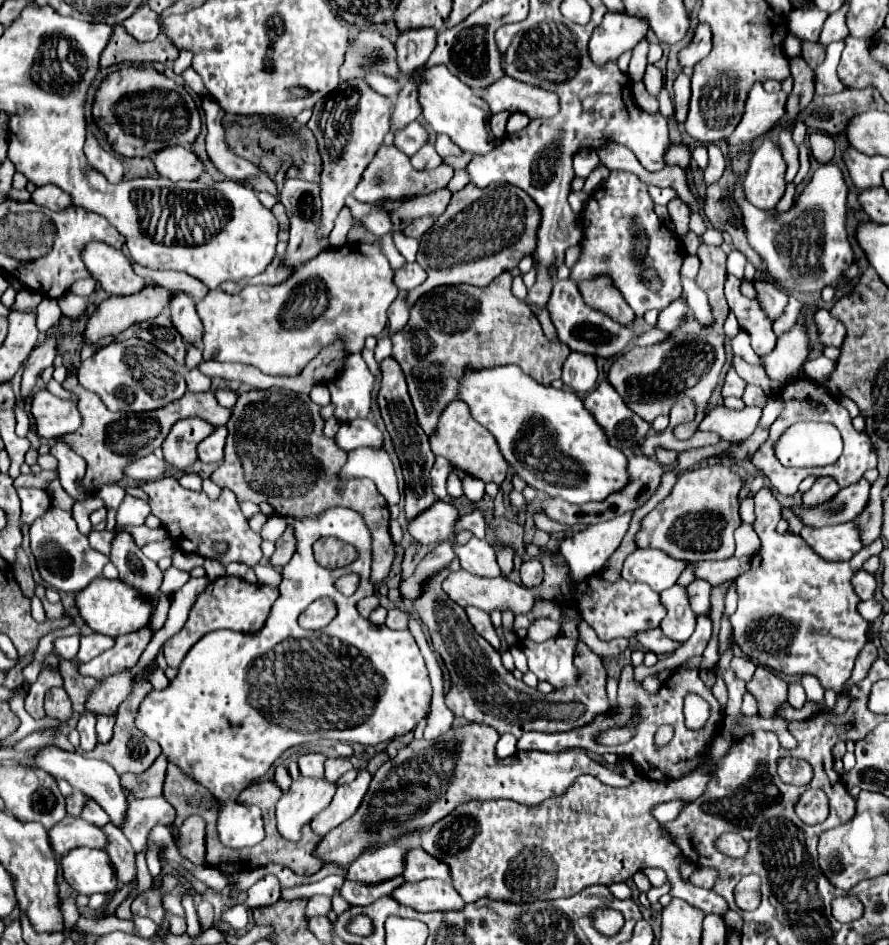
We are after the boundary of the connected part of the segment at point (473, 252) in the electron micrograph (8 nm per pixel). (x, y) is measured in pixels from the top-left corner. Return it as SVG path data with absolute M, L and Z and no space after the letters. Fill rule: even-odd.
M509 183L489 185L485 189L467 185L453 193L445 213L421 237L425 253L417 255L417 263L429 273L429 277L409 293L409 303L413 305L425 291L435 289L437 285L467 283L485 287L503 271L515 269L523 255L533 255L535 251L535 231L541 221L539 215L537 203L525 191Z

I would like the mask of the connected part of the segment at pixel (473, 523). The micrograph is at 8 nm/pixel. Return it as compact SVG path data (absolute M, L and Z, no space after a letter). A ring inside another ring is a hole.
M476 509L473 513L463 516L455 525L455 536L463 530L469 530L473 536L483 539L486 535L487 524L485 518Z

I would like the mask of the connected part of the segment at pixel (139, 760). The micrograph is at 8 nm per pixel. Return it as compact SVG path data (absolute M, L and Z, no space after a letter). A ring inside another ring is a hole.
M139 677L139 679L133 683L131 695L129 695L129 697L119 705L119 709L117 709L117 723L115 723L111 741L105 743L105 745L97 745L93 751L85 753L85 757L109 761L119 775L123 775L125 771L143 773L145 769L151 767L151 763L153 763L153 761L157 759L157 755L161 753L161 747L159 747L155 741L149 741L149 743L147 743L147 737L145 737L137 727L133 727L133 721L135 721L135 715L137 715L137 705L139 705L139 701L145 699L145 695L147 695L151 689L153 689L153 685L151 685L145 677Z

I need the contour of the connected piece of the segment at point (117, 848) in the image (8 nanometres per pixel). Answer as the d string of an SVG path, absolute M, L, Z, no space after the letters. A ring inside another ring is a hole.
M105 825L105 833L109 833L109 849L105 849L113 861L113 867L119 877L119 887L131 885L137 881L137 865L135 865L135 851L129 845L127 837L115 827L115 825Z

